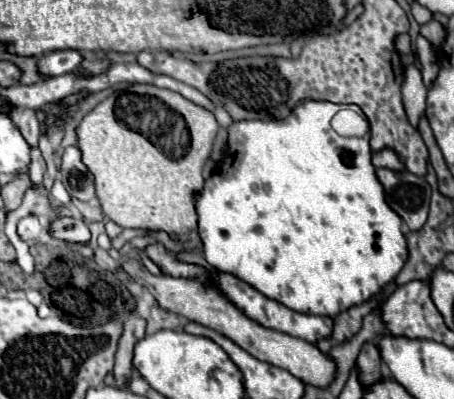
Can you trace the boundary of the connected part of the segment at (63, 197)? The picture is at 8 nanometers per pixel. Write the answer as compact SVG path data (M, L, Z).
M57 179L55 183L53 183L53 187L51 187L51 195L61 203L61 205L71 205L71 197L69 197L69 193L63 189L63 183Z

